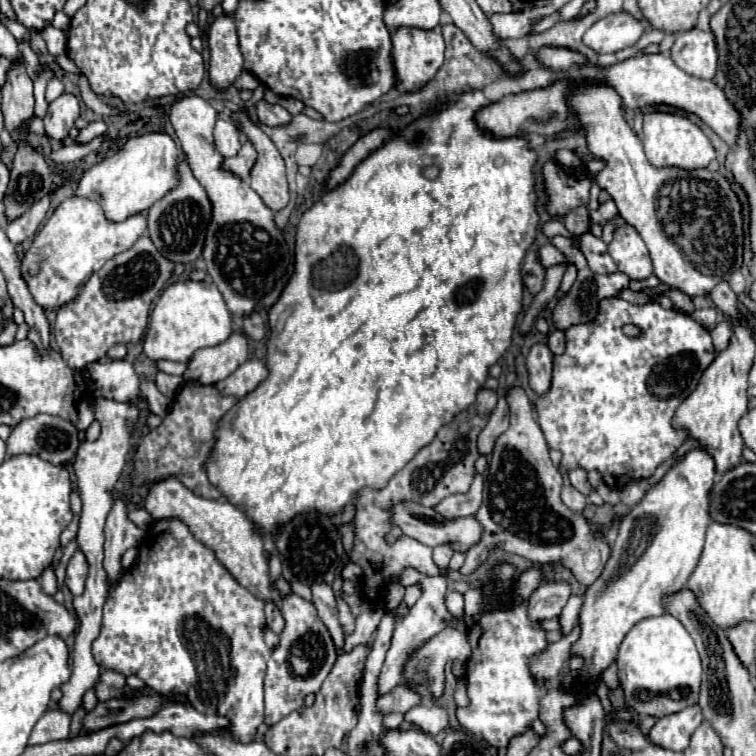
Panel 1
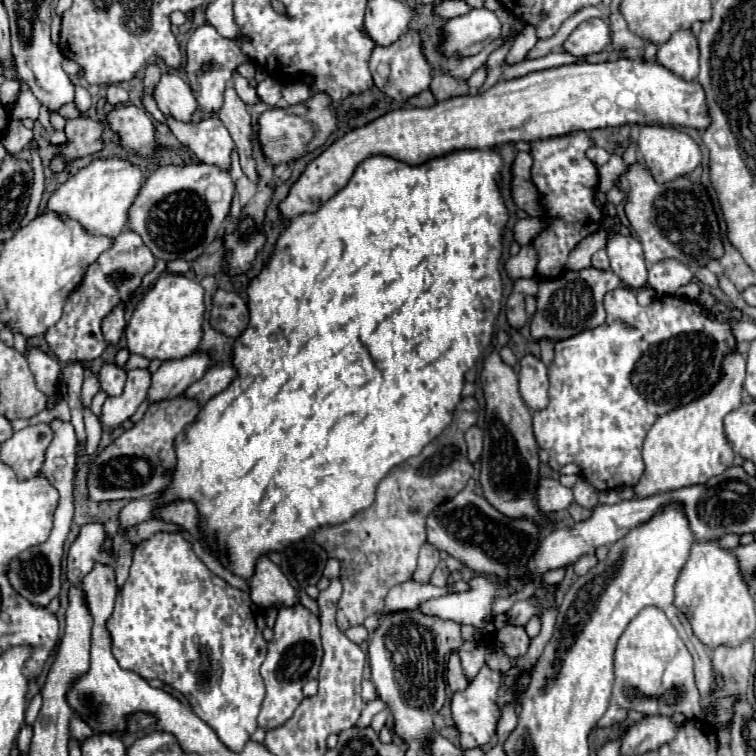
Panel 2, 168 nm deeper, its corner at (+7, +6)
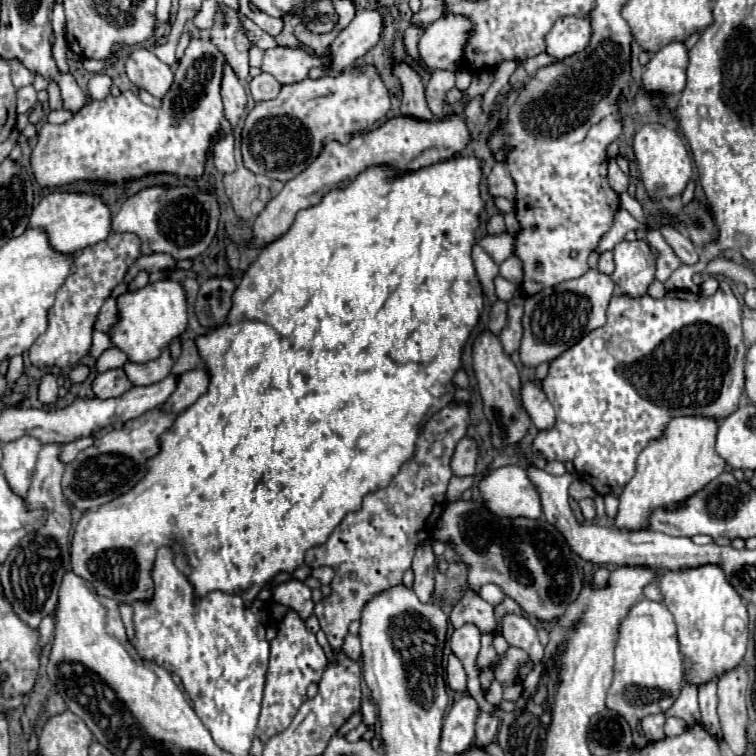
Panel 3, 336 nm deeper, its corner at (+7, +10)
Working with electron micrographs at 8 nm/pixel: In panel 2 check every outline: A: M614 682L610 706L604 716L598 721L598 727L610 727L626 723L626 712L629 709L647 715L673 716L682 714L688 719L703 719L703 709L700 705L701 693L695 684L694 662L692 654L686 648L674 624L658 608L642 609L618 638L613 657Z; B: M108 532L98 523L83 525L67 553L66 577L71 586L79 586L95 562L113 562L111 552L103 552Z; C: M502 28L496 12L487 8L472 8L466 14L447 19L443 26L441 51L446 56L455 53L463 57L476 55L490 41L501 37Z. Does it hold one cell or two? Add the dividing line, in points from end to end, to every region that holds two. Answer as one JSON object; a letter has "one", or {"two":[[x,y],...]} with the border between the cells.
{"A":"one","B":"one","C":"one"}

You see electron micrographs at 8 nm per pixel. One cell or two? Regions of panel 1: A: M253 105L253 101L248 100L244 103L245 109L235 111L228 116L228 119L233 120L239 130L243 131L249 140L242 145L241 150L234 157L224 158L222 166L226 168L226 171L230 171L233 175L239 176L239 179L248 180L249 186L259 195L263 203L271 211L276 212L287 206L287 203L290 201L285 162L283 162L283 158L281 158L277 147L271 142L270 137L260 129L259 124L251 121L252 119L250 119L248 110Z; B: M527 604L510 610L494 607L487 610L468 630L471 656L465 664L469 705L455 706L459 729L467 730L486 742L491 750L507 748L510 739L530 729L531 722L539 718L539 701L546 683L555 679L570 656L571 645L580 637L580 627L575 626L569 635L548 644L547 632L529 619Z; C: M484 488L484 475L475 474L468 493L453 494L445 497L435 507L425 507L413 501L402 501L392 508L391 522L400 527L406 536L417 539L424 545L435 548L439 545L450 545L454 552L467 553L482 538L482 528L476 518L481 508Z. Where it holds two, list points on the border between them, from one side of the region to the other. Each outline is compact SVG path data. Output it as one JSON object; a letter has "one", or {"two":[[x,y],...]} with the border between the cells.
{"A":{"two":[[248,141],[254,146],[256,151],[256,157],[250,168],[248,179]]},"B":{"two":[[548,644],[529,660],[530,674],[544,687]]},"C":{"two":[[432,508],[447,518],[459,518],[469,514],[475,515]]}}

